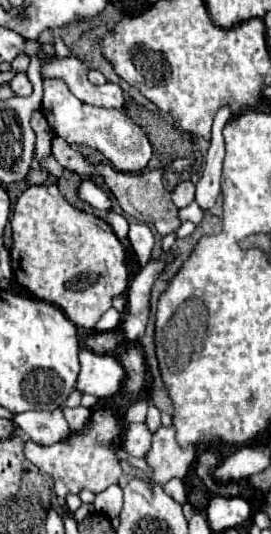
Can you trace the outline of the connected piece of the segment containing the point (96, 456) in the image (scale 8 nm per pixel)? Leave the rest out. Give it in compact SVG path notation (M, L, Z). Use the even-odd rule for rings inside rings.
M94 410L84 432L72 432L66 440L56 442L52 446L40 446L28 440L24 454L36 468L40 468L40 472L46 472L54 480L54 492L58 496L60 514L70 516L72 512L66 506L68 494L78 494L80 490L90 490L98 494L118 482L118 478L122 476L122 468L120 468L120 460L116 458L116 450L112 448L120 446L122 438L124 438L124 426L114 416L114 412Z

